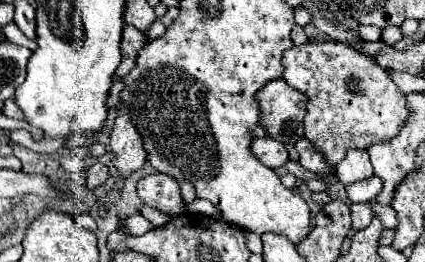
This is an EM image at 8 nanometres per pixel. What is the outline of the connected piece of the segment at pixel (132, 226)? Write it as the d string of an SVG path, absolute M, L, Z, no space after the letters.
M140 214L130 216L130 218L126 218L124 222L126 222L126 226L128 226L130 236L140 236L140 234L146 234L148 230L152 230L152 224L150 224L144 216L140 216Z

